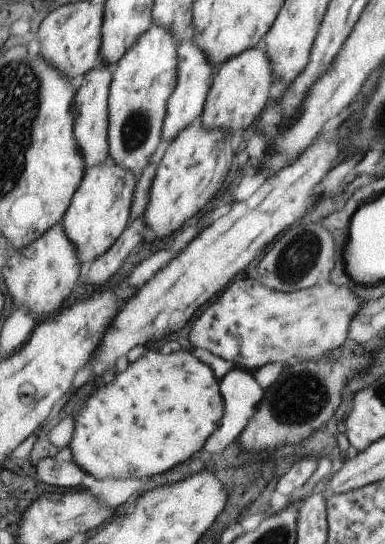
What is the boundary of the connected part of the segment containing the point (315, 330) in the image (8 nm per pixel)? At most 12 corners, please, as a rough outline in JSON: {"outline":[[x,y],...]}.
{"outline":[[252,276],[190,340],[254,370],[340,348],[358,298]]}

